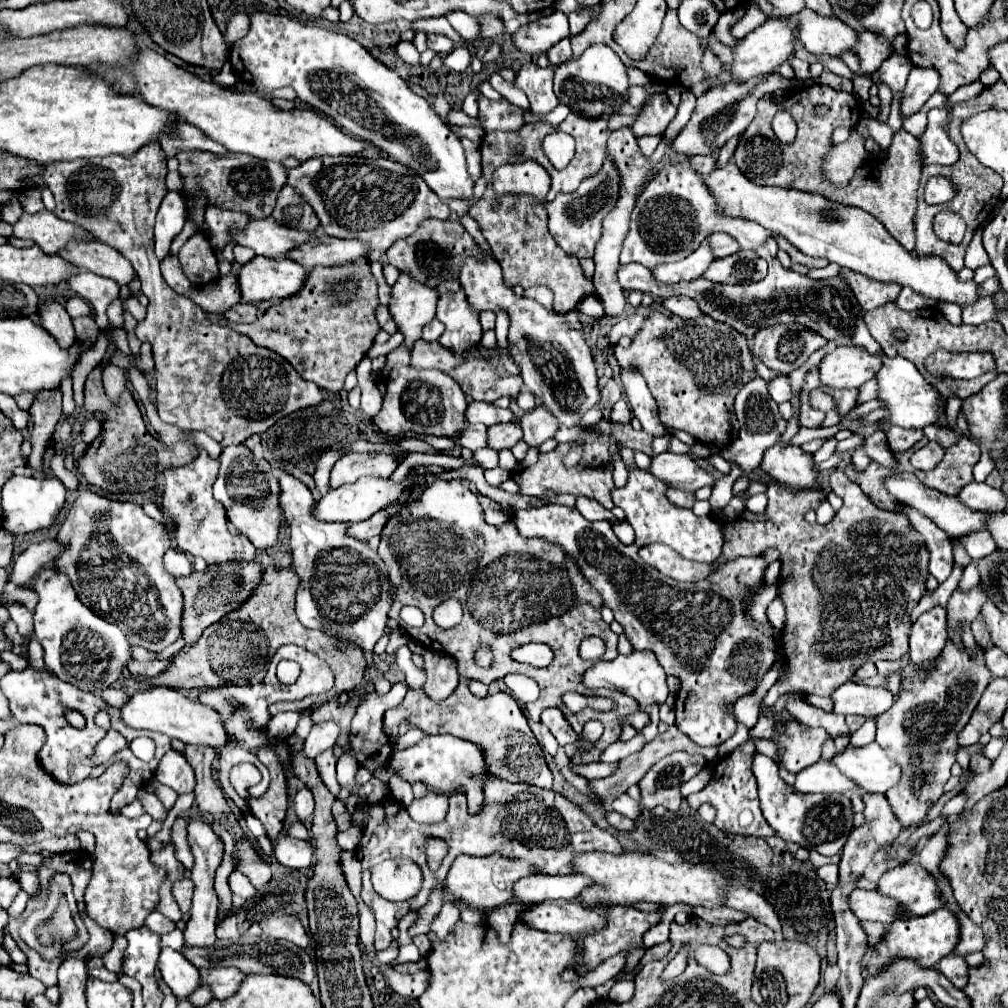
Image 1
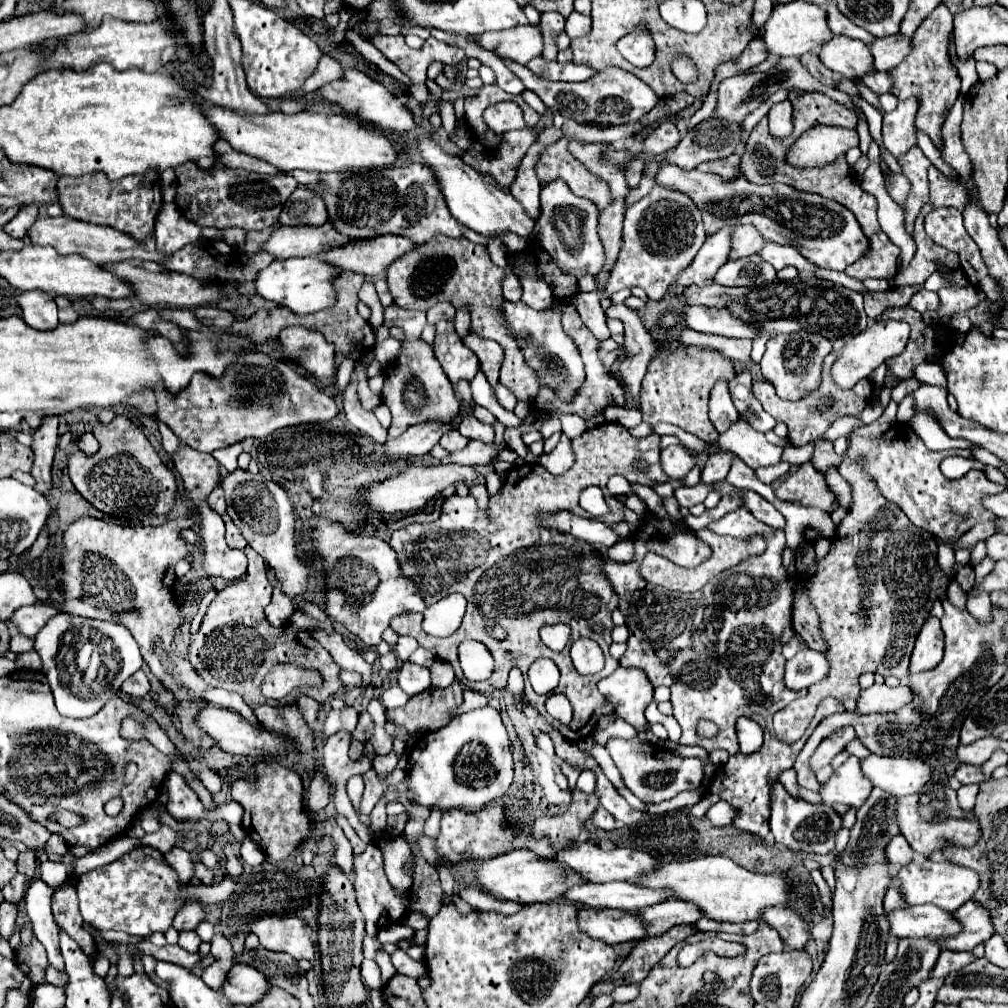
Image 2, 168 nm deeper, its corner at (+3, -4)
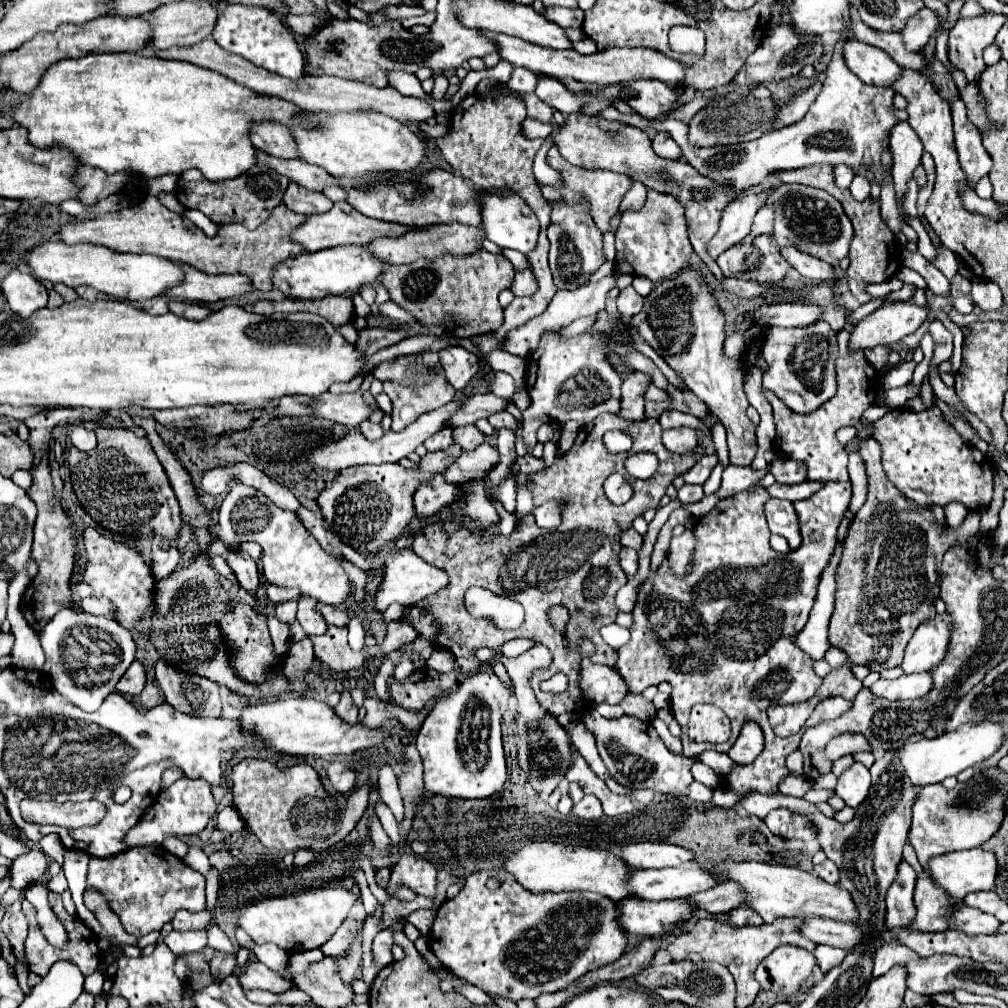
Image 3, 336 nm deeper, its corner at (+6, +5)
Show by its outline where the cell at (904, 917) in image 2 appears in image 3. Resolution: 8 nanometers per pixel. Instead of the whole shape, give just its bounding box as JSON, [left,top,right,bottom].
[948,906,1002,934]

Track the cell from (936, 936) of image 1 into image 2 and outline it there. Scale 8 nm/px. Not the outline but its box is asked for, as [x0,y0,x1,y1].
[937,901,995,951]

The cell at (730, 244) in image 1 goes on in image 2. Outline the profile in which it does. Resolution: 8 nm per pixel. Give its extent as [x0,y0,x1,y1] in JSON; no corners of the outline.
[729,225,765,259]

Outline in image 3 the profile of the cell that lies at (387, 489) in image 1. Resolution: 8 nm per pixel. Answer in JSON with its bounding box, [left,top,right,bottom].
[444,442,498,484]

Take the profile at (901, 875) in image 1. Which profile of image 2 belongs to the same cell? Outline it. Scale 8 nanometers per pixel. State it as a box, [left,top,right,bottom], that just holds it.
[893,859,979,913]

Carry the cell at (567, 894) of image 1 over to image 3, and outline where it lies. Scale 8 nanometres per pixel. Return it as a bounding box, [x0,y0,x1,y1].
[628,866,718,900]

